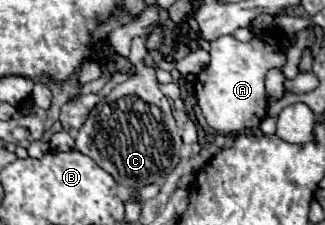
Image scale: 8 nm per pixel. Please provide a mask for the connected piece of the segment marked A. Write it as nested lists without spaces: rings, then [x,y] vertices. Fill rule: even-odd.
[[[232,35],[220,37],[210,43],[210,63],[196,77],[194,93],[202,109],[206,123],[220,133],[238,133],[244,129],[258,127],[266,119],[268,95],[266,95],[266,73],[270,69],[282,69],[286,65],[286,51],[280,39],[274,35],[254,37],[248,43],[236,41]]]

